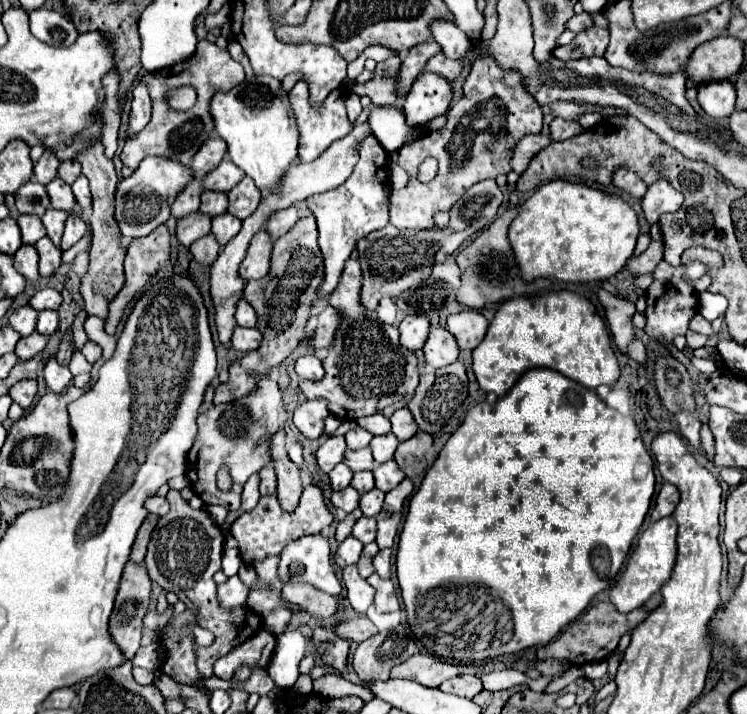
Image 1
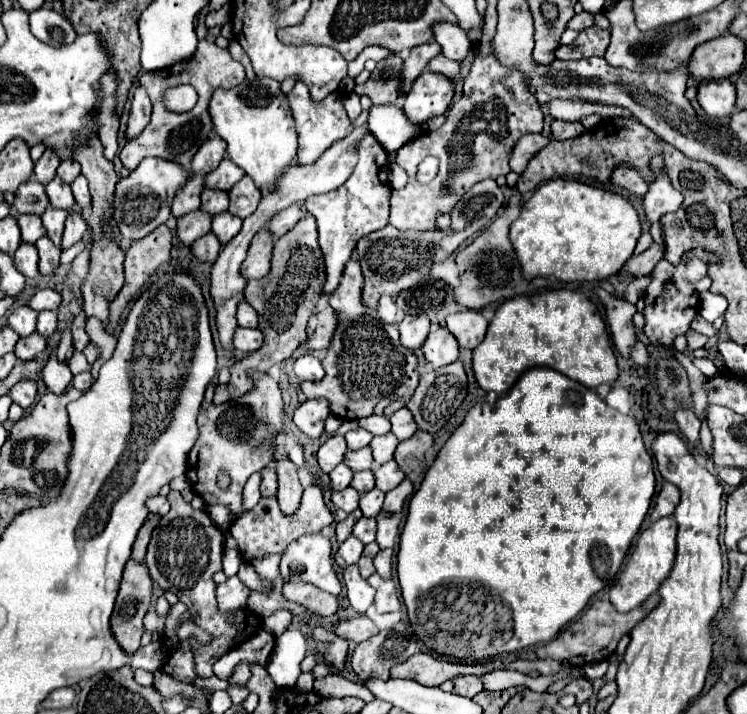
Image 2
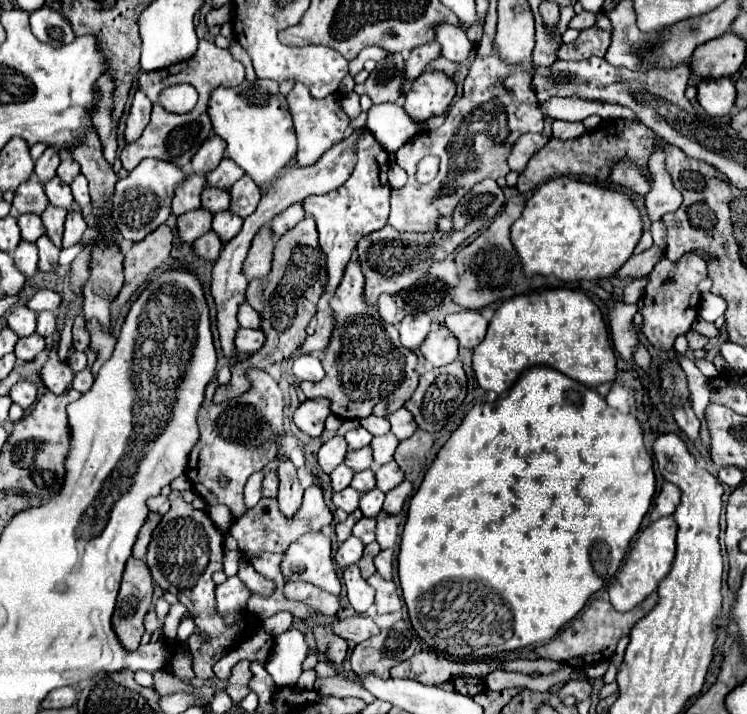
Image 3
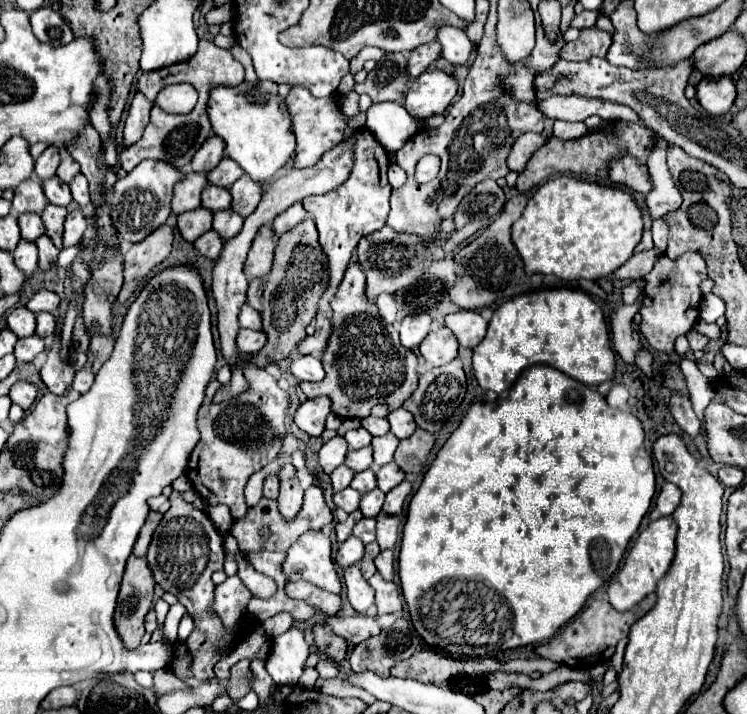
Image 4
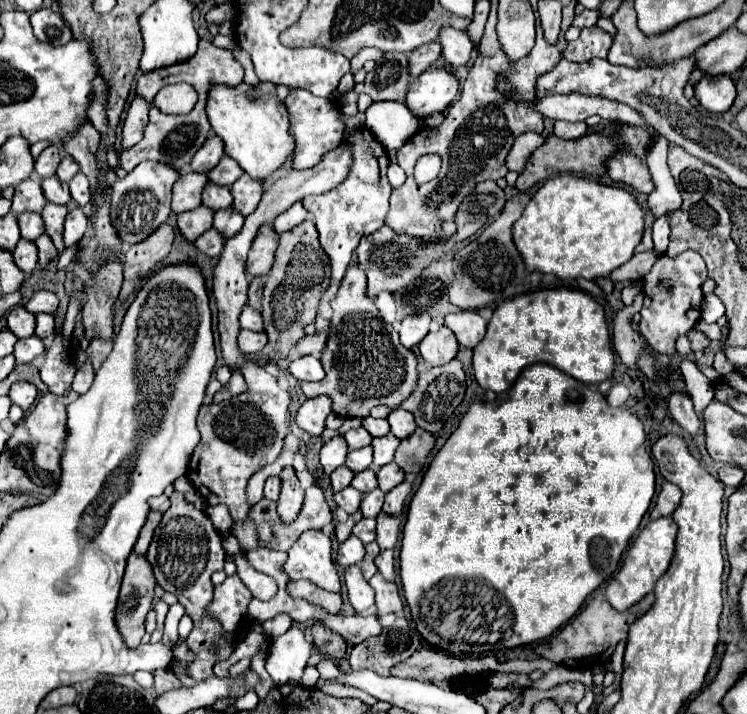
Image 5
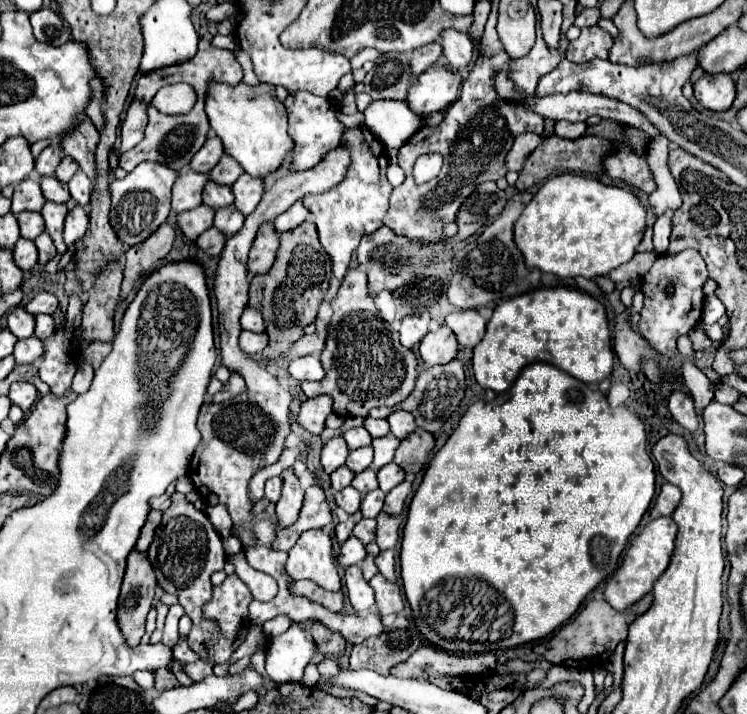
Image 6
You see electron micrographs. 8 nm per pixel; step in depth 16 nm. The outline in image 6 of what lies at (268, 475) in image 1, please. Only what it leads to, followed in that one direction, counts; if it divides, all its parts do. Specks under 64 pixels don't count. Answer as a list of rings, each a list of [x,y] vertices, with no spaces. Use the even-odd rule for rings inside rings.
[[[278,476],[278,478],[270,478],[268,482],[266,482],[266,498],[272,502],[272,504],[276,504],[278,500],[280,500],[280,494],[282,494],[282,478]]]

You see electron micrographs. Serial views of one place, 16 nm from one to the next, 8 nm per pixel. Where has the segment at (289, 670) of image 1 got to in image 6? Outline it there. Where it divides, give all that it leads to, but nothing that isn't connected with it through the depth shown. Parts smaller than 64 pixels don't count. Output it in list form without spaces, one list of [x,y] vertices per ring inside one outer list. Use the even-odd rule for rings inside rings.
[[[292,624],[284,634],[270,640],[266,650],[266,672],[277,684],[300,682],[304,668],[316,654],[316,644],[306,630]]]

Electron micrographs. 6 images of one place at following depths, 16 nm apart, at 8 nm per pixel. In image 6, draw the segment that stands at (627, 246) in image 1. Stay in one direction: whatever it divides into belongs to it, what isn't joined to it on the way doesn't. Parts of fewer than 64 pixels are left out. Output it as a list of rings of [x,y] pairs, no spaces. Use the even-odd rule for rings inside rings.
[[[558,174],[548,178],[542,188],[534,194],[532,202],[524,208],[514,224],[514,240],[524,254],[528,268],[538,268],[542,272],[552,272],[560,278],[594,278],[606,276],[612,268],[628,262],[638,244],[642,242],[646,228],[646,208],[638,196],[626,188],[602,184],[590,176],[578,174]]]

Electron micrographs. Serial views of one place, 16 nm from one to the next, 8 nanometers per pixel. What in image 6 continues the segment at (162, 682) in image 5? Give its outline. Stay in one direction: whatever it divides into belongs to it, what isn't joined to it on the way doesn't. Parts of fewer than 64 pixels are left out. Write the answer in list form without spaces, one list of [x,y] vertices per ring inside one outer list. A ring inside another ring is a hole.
[[[166,668],[156,670],[154,676],[156,676],[156,686],[154,686],[156,692],[164,692],[164,690],[170,690],[170,688],[174,688],[174,686],[180,686],[178,680],[176,680],[176,676],[174,676],[170,670],[166,670]]]

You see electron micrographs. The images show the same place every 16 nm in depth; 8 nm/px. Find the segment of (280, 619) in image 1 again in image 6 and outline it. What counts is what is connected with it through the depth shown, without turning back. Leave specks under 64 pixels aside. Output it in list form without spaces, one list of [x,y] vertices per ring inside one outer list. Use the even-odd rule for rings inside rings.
[[[278,616],[278,618],[274,618],[272,622],[264,622],[264,624],[262,624],[262,630],[264,630],[266,638],[274,638],[274,636],[284,634],[284,632],[290,628],[290,624],[292,624],[292,622],[290,622],[286,616]]]

